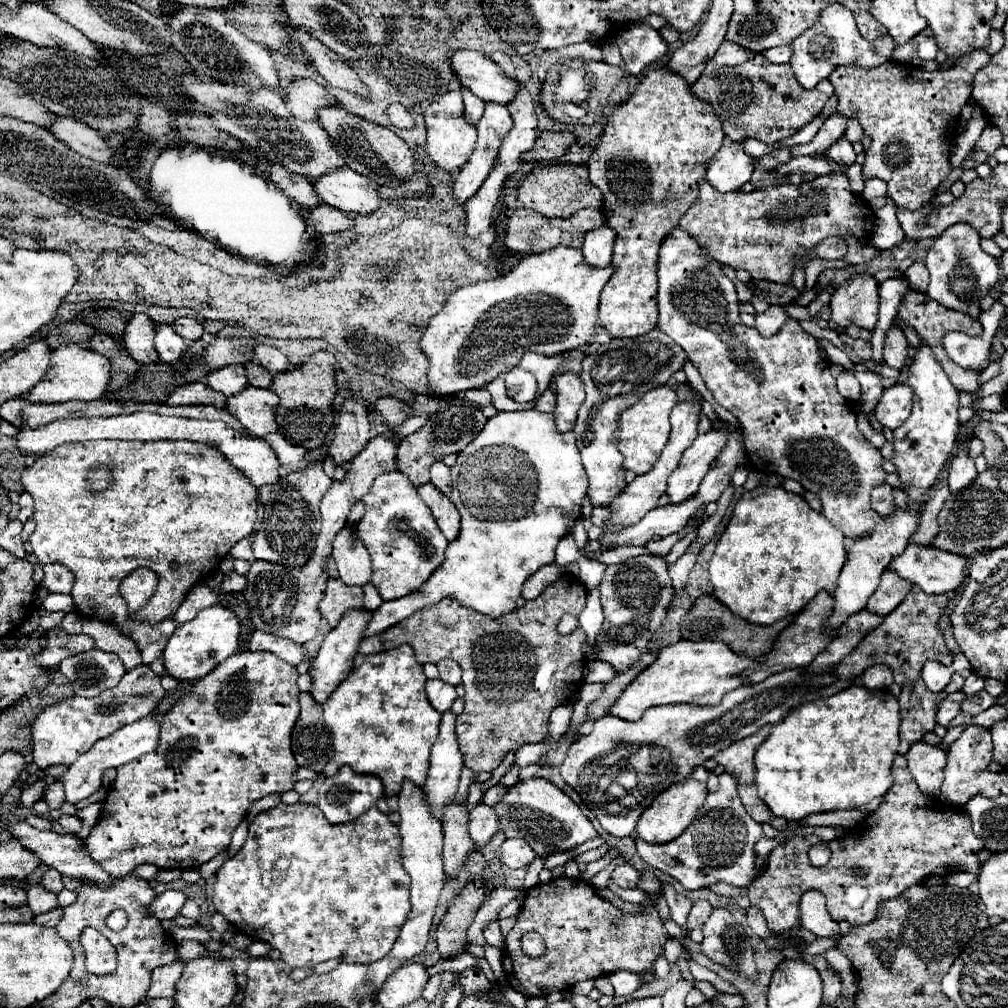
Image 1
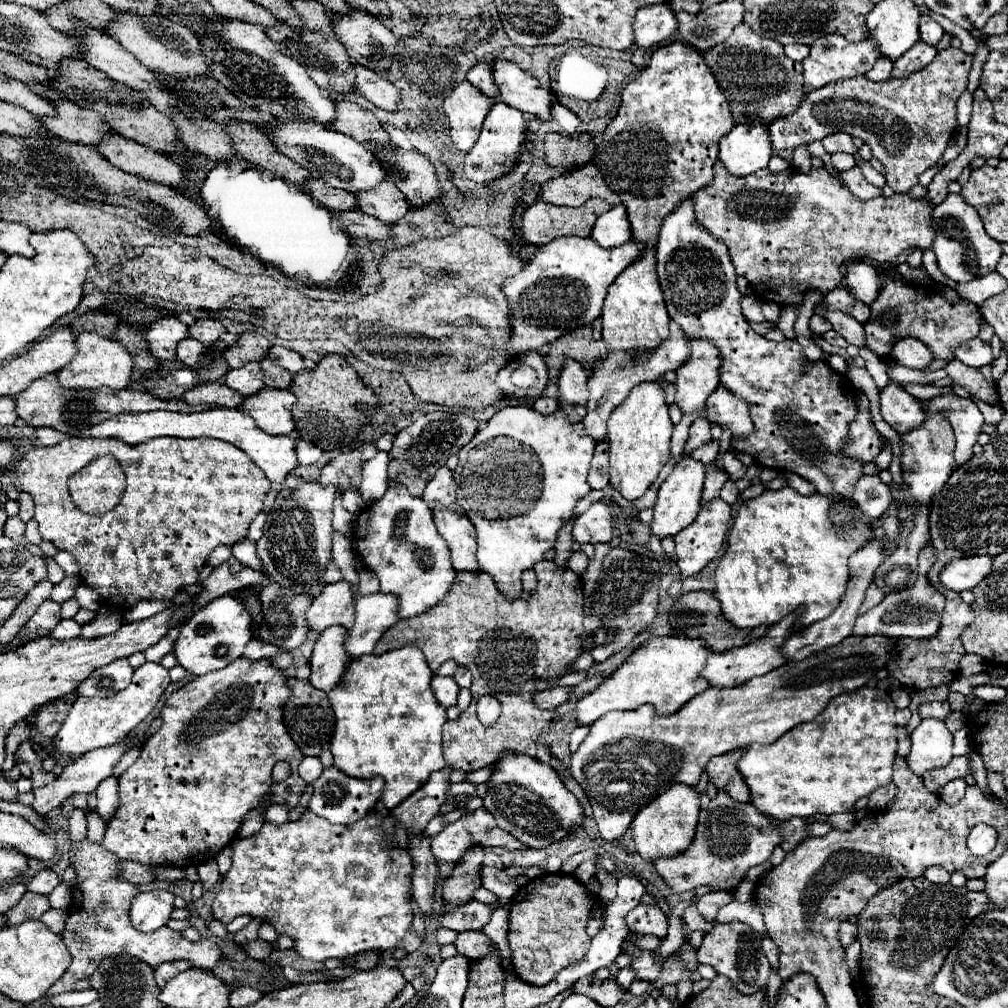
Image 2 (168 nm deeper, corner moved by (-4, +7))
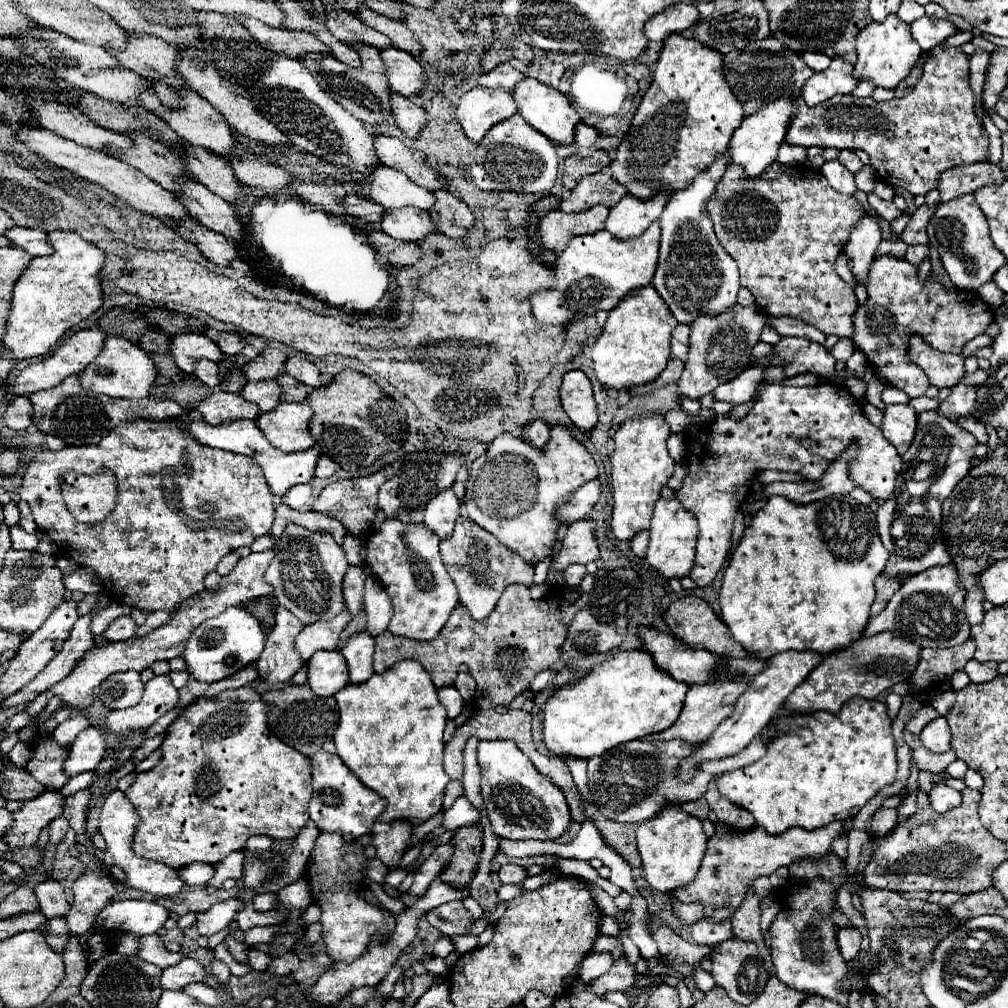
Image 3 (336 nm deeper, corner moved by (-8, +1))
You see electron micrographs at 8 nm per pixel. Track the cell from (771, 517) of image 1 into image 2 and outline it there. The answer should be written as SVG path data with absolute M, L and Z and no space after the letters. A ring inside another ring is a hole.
M783 487L779 491L767 489L759 497L743 501L733 521L733 529L729 531L727 551L715 571L715 597L721 603L725 619L739 629L753 629L759 625L773 625L801 605L805 611L799 617L795 629L803 629L813 621L825 619L831 609L837 607L839 597L847 587L847 559L867 541L869 521L871 519L861 513L861 509L851 499L823 497L819 493L805 497L791 487ZM833 515L839 515L839 531L831 521Z

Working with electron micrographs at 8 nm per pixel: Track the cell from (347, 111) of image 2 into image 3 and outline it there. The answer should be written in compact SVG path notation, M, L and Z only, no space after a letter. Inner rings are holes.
M377 135L375 137L375 151L377 151L377 157L381 159L383 165L403 171L419 187L425 187L429 191L449 189L449 185L445 185L445 175L441 175L433 167L429 167L425 155L407 147L401 139Z

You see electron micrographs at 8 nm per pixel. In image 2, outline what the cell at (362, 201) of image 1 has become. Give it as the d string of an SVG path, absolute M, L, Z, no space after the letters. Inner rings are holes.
M383 181L379 189L367 189L363 193L355 193L359 201L359 209L367 215L373 215L381 221L395 223L405 217L409 203L405 195L395 187L393 181Z

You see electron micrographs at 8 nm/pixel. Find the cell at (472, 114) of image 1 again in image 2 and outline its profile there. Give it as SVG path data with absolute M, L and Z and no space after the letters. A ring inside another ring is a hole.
M483 61L483 63L475 65L473 69L469 69L465 79L471 85L475 85L481 93L485 93L485 97L491 97L491 99L499 97L499 89L497 89L497 85L493 83L493 77L491 77L491 61Z

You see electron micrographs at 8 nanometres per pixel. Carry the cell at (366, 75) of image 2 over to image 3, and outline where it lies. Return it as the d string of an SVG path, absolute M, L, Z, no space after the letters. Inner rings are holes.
M397 93L391 95L391 103L395 113L395 123L401 127L405 137L417 139L421 129L427 125L427 111L415 105L411 99Z

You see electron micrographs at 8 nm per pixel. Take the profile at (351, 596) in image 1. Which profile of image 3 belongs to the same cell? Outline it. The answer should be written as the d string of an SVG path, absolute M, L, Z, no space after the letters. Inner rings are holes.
M345 609L341 615L337 615L331 621L317 621L313 625L307 625L295 639L295 651L299 653L301 661L311 659L311 655L319 649L325 649L325 651L337 649L339 635L349 621L351 621L351 615Z

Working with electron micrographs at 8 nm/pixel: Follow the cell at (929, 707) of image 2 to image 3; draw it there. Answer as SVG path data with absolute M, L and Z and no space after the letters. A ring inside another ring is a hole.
M923 705L923 707L907 721L905 729L907 729L909 733L913 733L913 735L919 735L921 729L923 729L931 719L935 719L935 717L937 717L937 711L935 711L933 707L929 707L929 705Z

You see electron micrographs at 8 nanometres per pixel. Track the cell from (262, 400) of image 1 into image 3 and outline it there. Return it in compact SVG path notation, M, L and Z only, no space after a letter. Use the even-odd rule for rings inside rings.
M283 401L275 411L263 413L257 423L273 447L285 453L295 453L315 445L315 439L309 433L311 417L313 411L307 403Z

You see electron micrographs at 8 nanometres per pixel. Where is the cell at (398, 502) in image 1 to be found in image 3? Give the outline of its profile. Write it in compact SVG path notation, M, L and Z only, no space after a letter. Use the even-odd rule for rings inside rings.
M385 519L381 529L371 533L367 537L367 567L375 571L383 587L387 589L391 601L393 601L393 617L389 621L389 629L393 635L401 635L407 639L417 641L431 641L439 631L445 627L451 611L455 605L459 605L455 583L451 583L451 577L447 577L447 571L439 557L439 537L431 533L425 525L403 525L397 519Z

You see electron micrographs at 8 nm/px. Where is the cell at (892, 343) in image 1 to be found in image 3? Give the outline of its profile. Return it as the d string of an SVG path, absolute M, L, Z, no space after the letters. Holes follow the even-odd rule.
M919 335L911 337L909 357L913 363L917 363L925 371L931 385L935 385L939 389L955 387L961 381L961 377L965 375L965 367L963 367L965 357L963 355L935 351L931 345L923 343L923 339Z

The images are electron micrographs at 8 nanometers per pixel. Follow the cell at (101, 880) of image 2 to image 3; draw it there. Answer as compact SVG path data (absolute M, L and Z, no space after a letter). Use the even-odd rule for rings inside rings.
M153 935L153 937L141 937L141 949L139 949L139 957L165 969L165 967L171 967L175 963L179 963L183 959L181 953L171 953L163 947L163 941L159 935Z

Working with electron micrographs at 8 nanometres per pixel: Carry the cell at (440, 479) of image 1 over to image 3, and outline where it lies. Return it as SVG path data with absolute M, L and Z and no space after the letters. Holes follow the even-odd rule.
M453 489L441 491L431 499L425 507L425 525L439 537L449 539L457 517L461 515L461 505L453 493Z

